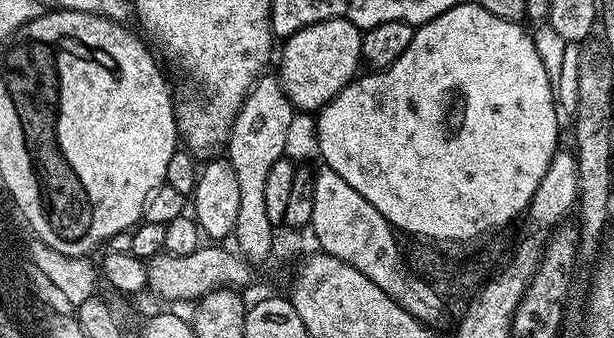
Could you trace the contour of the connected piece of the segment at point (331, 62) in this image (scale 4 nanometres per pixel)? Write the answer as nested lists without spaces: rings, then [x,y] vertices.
[[[343,17],[304,27],[300,31],[296,31],[291,37],[285,38],[283,45],[286,45],[282,49],[282,69],[286,72],[284,88],[290,96],[290,100],[299,110],[317,111],[321,109],[345,85],[349,85],[359,72],[358,65],[360,66],[362,61],[362,33],[351,21],[345,21]]]

